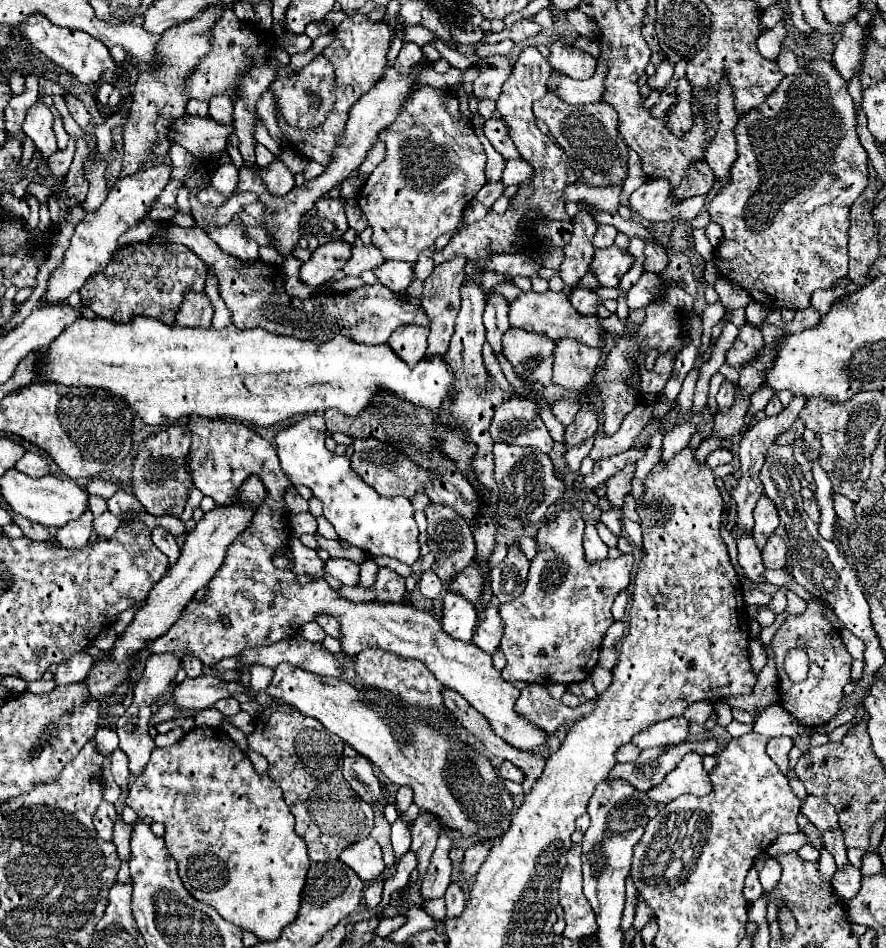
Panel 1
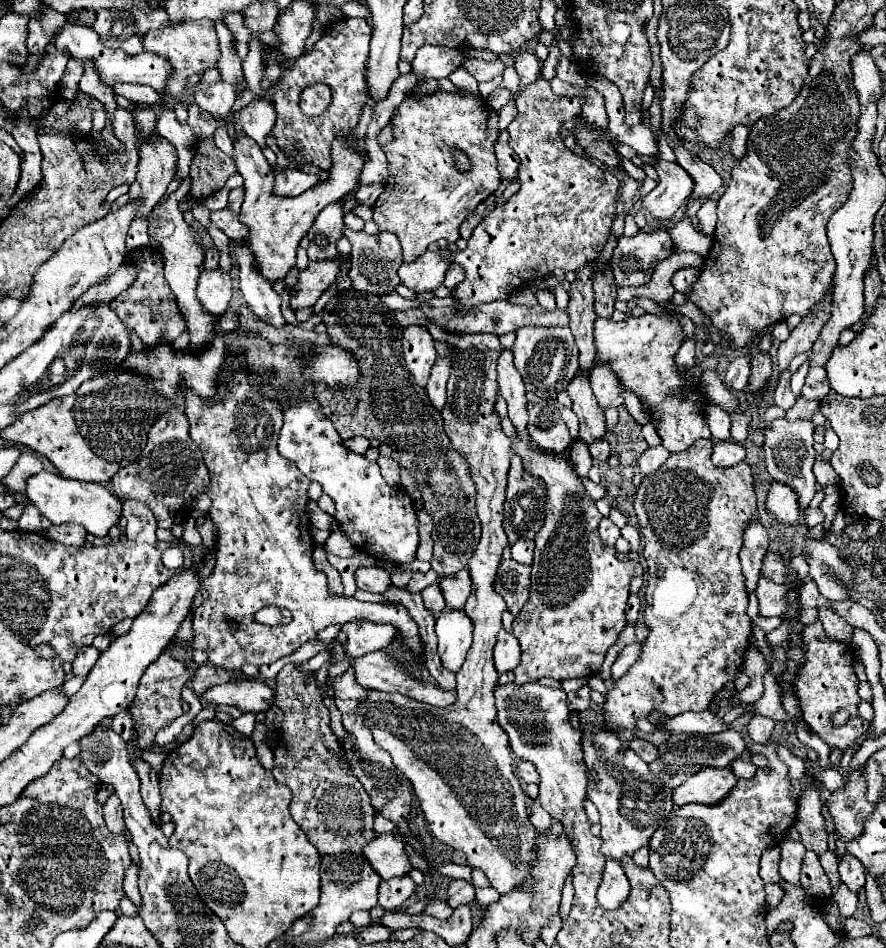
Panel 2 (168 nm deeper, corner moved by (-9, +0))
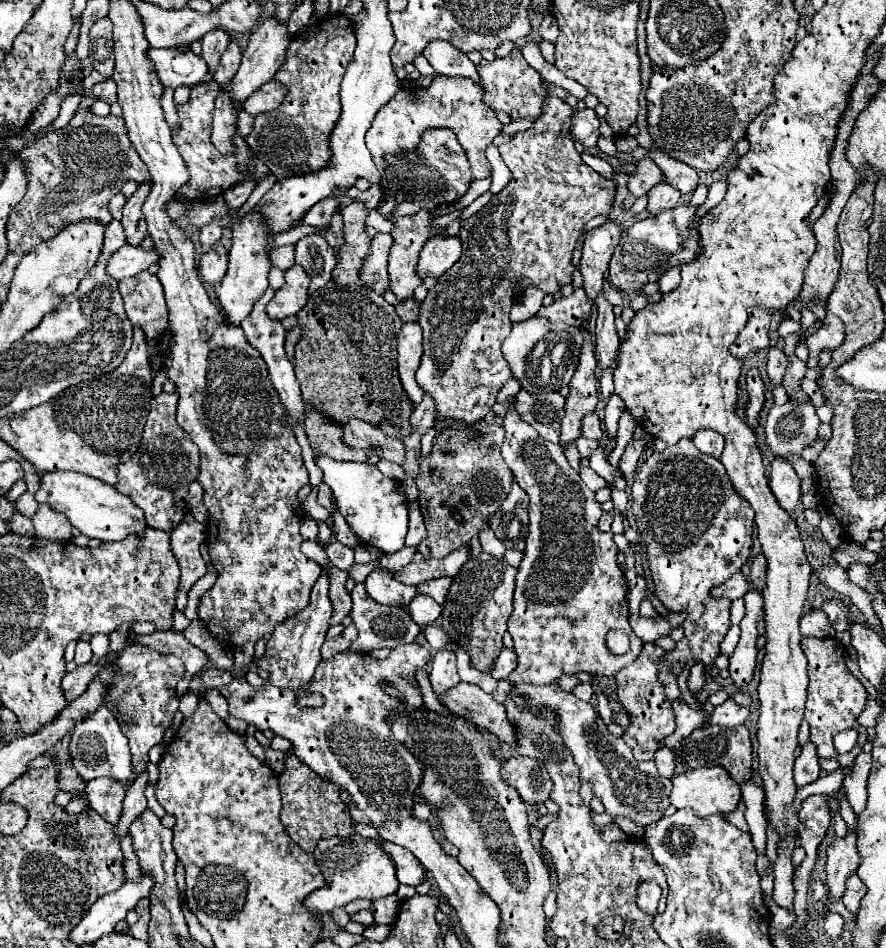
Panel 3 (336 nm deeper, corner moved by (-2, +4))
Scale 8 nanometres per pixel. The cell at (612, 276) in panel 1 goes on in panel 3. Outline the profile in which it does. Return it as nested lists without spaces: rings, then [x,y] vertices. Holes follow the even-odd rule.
[[[680,205],[656,217],[636,221],[630,229],[626,229],[610,261],[612,285],[628,295],[640,293],[648,281],[658,281],[664,271],[694,261],[702,251],[700,233],[690,229],[692,221],[696,219],[696,211],[698,207],[694,205]]]

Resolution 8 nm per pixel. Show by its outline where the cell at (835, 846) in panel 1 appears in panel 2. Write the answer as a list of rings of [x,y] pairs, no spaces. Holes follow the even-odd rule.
[[[845,853],[839,859],[839,877],[841,881],[855,893],[861,891],[861,887],[865,885],[865,871],[863,871],[863,863],[859,863],[853,855]]]

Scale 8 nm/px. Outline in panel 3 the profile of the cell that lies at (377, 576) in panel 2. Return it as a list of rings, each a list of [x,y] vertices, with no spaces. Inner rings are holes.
[[[388,571],[370,573],[366,579],[366,589],[376,603],[388,607],[406,607],[416,595],[416,587],[398,583]]]

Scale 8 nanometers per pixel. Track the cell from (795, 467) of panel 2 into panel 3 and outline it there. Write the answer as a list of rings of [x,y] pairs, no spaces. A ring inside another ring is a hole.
[[[808,401],[808,403],[786,403],[786,405],[778,405],[772,407],[766,419],[766,443],[770,447],[770,451],[774,451],[776,457],[784,457],[794,461],[802,449],[812,443],[818,437],[818,427],[820,427],[820,419],[816,415],[816,407]]]

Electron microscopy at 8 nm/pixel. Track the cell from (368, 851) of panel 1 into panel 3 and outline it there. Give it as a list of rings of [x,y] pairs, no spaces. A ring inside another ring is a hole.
[[[384,843],[382,849],[392,857],[394,865],[396,865],[396,871],[398,871],[398,881],[402,885],[418,887],[426,879],[426,869],[408,849],[392,845],[392,843]]]

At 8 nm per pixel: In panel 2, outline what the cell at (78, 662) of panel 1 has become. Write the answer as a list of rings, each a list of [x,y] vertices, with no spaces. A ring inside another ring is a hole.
[[[93,645],[79,649],[79,653],[77,653],[75,661],[73,661],[73,675],[87,677],[87,673],[91,671],[91,667],[95,665],[97,659],[99,659],[99,651]]]

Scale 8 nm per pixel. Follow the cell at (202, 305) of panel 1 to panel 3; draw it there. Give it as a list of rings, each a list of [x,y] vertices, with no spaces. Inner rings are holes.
[[[216,245],[202,255],[200,277],[202,281],[208,281],[208,283],[220,283],[222,277],[226,275],[226,267],[228,267],[226,249],[222,245]]]

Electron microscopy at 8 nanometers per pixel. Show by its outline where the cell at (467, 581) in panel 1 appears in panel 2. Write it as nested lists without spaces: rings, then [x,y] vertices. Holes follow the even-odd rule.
[[[463,569],[451,577],[443,577],[441,589],[443,589],[443,597],[445,597],[449,609],[463,609],[465,601],[469,599],[469,593],[471,593],[469,571]]]

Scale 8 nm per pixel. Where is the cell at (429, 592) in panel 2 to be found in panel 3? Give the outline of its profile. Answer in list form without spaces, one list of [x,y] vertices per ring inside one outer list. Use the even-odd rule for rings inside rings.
[[[416,595],[412,599],[412,603],[408,605],[408,609],[410,609],[412,621],[418,623],[420,627],[426,627],[426,625],[434,623],[442,613],[442,607],[434,599],[428,599],[426,595]]]

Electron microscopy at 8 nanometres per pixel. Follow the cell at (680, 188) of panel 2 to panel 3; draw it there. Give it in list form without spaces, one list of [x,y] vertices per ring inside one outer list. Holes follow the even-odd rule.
[[[658,183],[648,193],[648,207],[646,207],[646,211],[650,215],[658,215],[660,211],[676,207],[678,201],[680,201],[680,191],[672,189],[666,183]]]

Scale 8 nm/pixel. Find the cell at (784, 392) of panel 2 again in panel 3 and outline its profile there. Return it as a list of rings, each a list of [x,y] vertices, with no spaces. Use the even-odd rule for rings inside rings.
[[[770,347],[768,349],[768,365],[766,365],[766,371],[768,371],[768,377],[770,377],[770,385],[772,387],[776,387],[776,385],[782,383],[786,365],[788,365],[788,359],[786,359],[784,351],[778,349],[778,347]]]

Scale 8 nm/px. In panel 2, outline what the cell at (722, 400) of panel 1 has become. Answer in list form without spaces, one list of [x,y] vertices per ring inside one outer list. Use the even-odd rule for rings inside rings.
[[[743,355],[743,357],[737,357],[729,363],[727,367],[727,373],[725,373],[725,385],[739,393],[747,387],[747,379],[749,379],[749,357]]]

